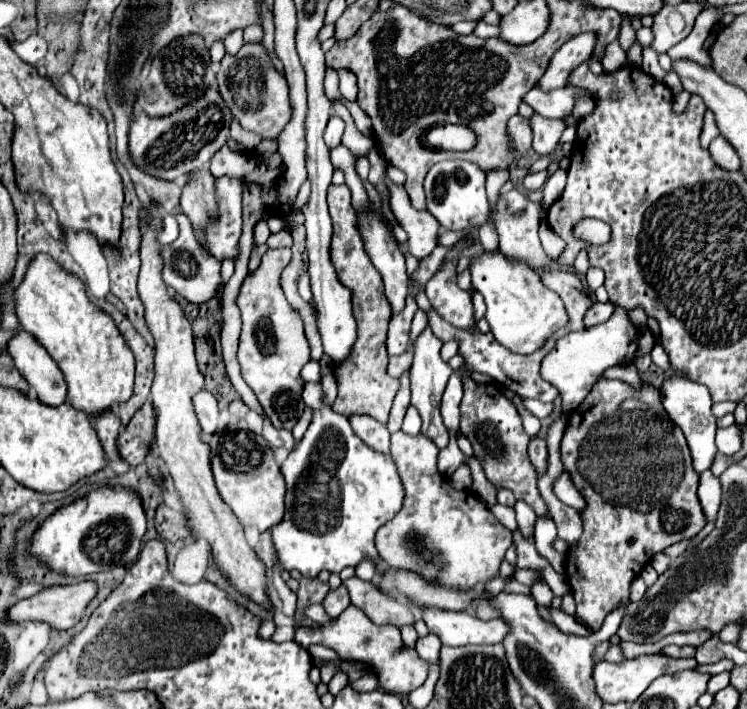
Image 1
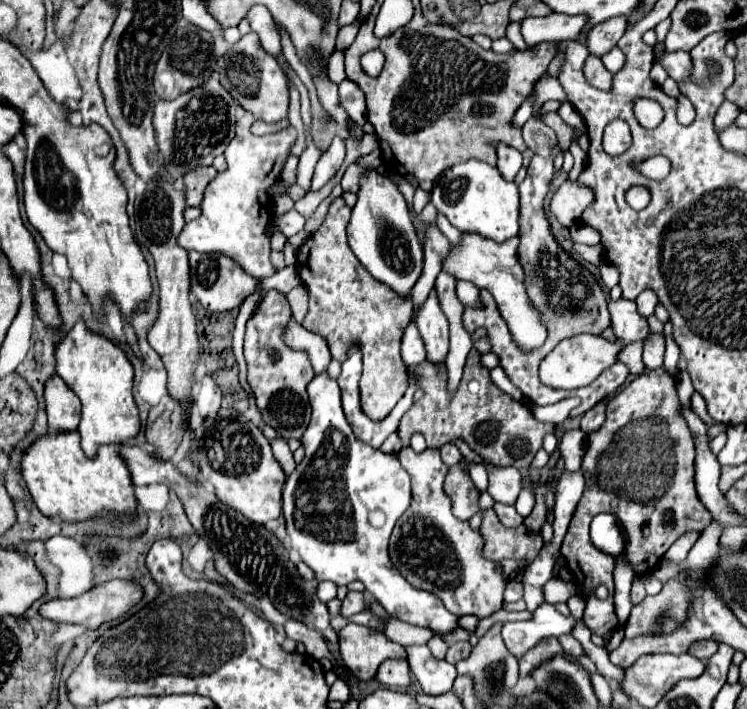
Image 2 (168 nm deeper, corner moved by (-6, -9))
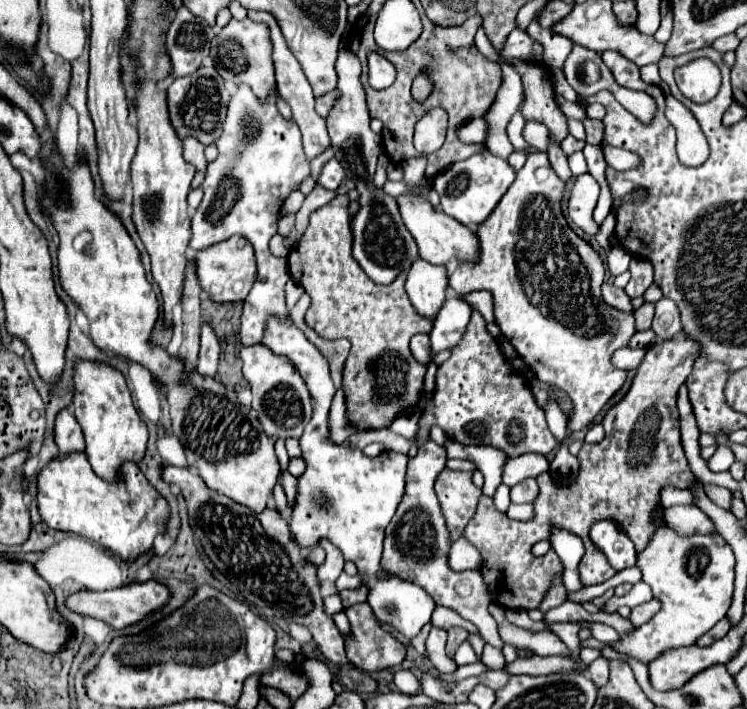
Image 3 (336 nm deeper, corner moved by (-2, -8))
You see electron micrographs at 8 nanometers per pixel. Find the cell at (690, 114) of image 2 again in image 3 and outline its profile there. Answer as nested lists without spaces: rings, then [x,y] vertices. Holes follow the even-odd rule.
[[[671,94],[665,100],[665,116],[677,130],[677,154],[683,164],[699,166],[709,156],[707,140],[693,114]]]

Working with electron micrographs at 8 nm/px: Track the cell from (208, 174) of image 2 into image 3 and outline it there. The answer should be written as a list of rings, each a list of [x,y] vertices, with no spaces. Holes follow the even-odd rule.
[[[183,140],[183,156],[187,162],[195,164],[197,172],[195,172],[195,178],[193,178],[193,184],[191,188],[199,188],[203,184],[203,178],[205,178],[205,166],[207,166],[207,160],[203,156],[203,144],[199,144],[199,140]]]

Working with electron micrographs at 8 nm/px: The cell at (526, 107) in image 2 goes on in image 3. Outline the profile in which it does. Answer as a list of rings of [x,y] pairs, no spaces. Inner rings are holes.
[[[475,118],[475,120],[469,120],[467,124],[459,126],[459,140],[463,140],[465,144],[479,144],[479,142],[485,142],[485,134],[487,134],[487,124],[483,118]]]

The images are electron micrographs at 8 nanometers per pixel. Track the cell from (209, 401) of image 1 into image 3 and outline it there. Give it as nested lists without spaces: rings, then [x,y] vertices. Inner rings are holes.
[[[203,324],[203,326],[201,326],[201,352],[199,352],[197,370],[199,370],[201,374],[215,376],[215,374],[217,374],[219,354],[221,354],[221,346],[219,346],[219,340],[217,340],[217,336],[215,336],[213,326]]]

